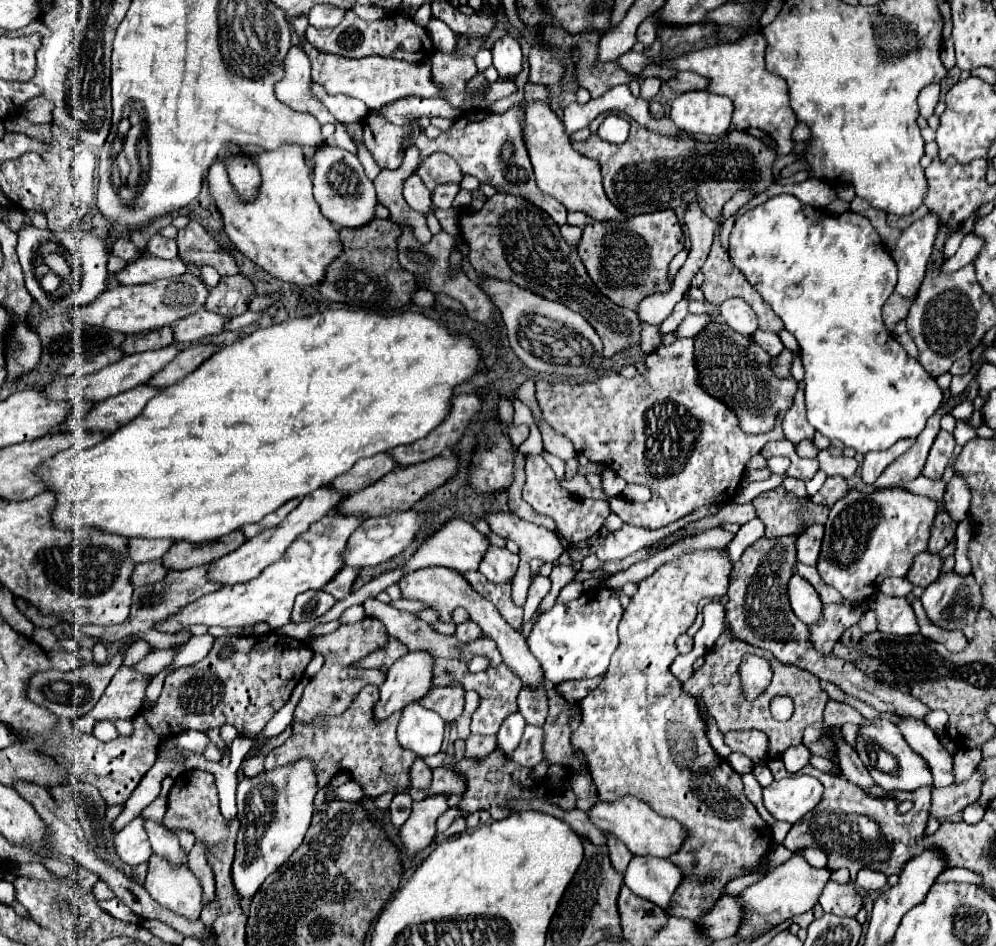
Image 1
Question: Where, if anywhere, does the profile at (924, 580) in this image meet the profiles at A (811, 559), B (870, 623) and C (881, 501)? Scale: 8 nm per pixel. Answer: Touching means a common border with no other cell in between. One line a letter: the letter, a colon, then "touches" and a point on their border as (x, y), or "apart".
A: apart
B: apart
C: touches (912, 561)

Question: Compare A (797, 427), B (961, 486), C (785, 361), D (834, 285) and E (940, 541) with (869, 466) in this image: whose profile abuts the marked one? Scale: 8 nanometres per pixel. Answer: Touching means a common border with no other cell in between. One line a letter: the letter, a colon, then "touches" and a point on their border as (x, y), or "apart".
A: apart
B: apart
C: apart
D: touches (890, 446)
E: apart

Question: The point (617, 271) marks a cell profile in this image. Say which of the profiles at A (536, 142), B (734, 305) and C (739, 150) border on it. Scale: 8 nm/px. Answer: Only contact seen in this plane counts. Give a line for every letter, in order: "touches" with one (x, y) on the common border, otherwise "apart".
A: touches (609, 219)
B: apart
C: touches (649, 212)

